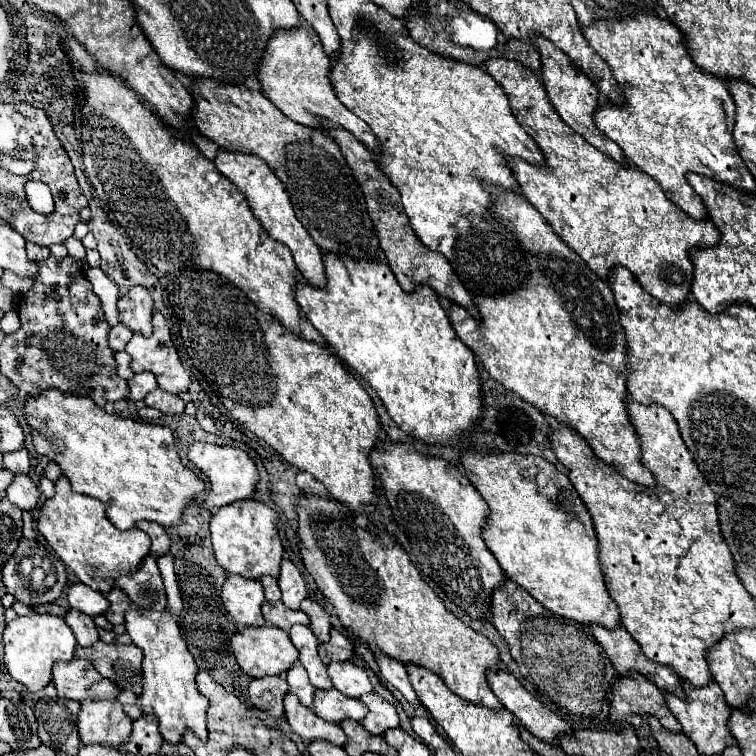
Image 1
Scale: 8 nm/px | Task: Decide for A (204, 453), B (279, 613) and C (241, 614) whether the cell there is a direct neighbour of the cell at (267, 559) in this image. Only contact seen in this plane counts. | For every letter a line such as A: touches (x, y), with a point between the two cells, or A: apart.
A: touches (233, 502)
B: apart
C: touches (243, 575)

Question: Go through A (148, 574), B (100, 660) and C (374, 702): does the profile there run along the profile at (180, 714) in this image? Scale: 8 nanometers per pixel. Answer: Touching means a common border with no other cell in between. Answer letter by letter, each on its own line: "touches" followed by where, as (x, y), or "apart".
A: touches (154, 609)
B: touches (141, 666)
C: apart

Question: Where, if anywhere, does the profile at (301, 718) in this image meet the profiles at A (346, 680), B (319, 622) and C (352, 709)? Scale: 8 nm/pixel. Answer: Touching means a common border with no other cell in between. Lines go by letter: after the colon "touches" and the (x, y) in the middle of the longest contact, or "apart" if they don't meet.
A: apart
B: apart
C: touches (323, 718)

